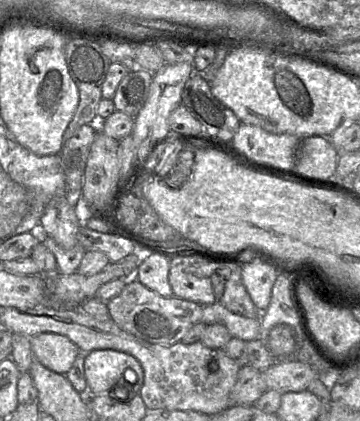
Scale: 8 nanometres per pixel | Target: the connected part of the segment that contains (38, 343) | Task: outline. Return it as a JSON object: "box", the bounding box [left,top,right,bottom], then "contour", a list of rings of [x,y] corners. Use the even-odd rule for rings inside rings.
{"box":[30,332,81,375],"contour":[[[45,332],[30,338],[33,355],[48,369],[65,375],[81,353],[66,336]]]}

